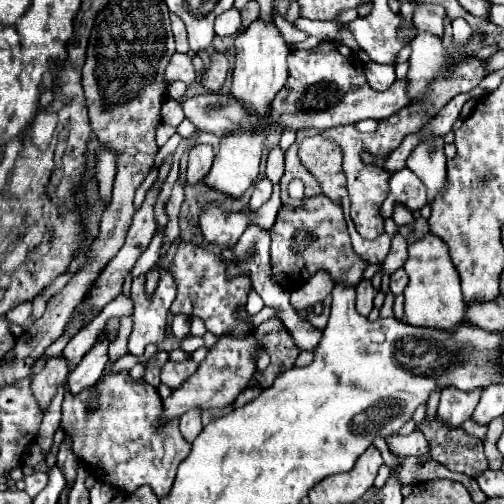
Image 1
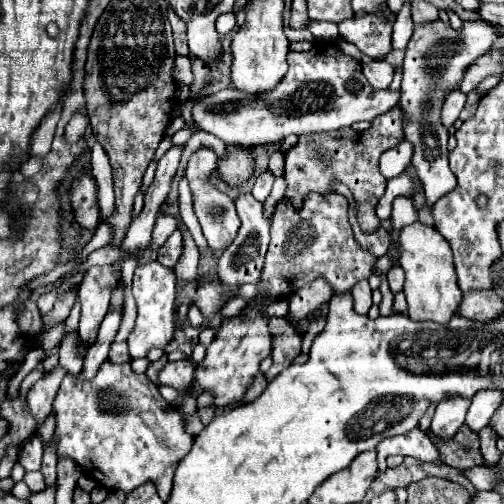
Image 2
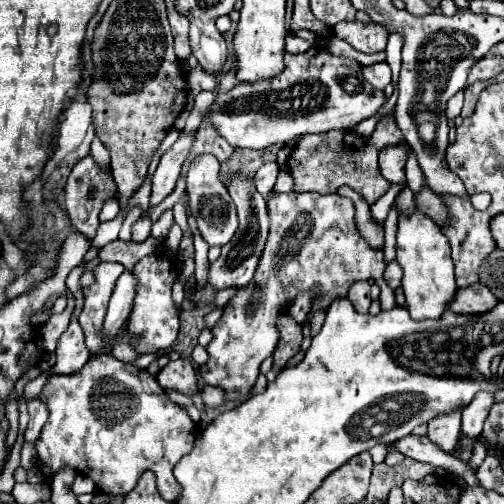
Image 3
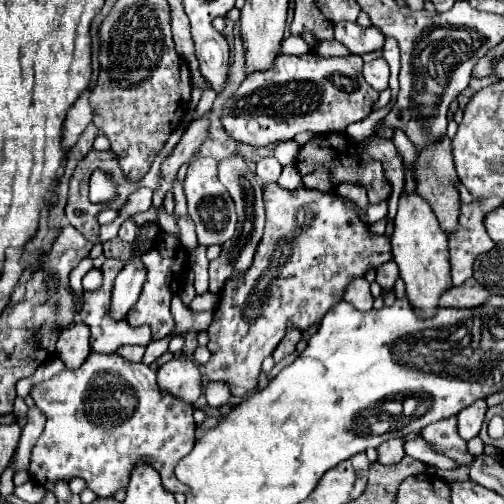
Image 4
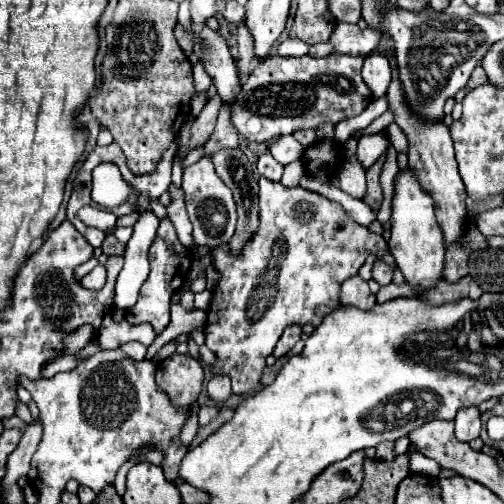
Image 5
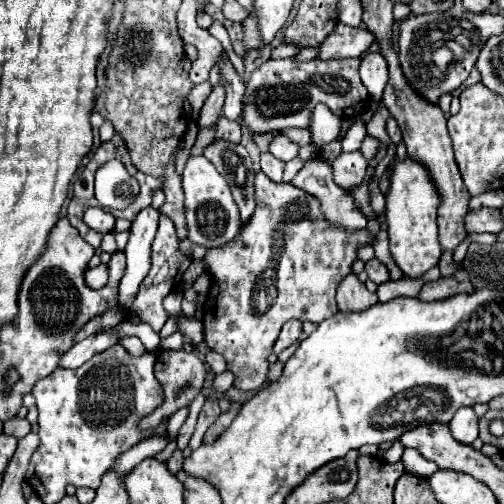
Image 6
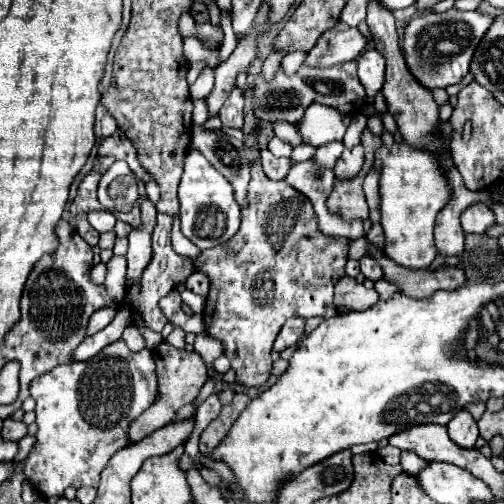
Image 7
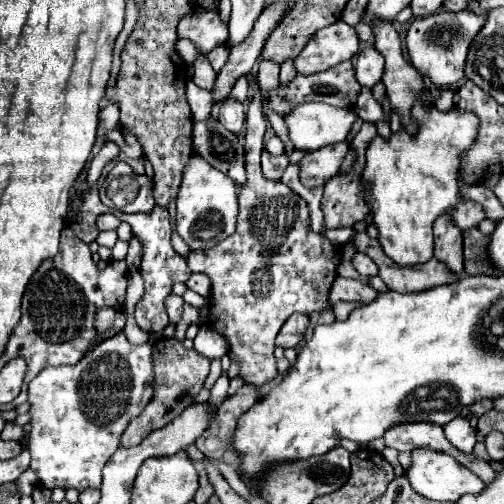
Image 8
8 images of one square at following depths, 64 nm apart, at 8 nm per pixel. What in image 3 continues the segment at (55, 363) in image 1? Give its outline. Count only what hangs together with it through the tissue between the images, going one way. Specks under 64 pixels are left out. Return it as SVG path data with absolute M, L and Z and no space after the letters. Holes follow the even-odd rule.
M34 396L32 400L28 400L28 414L30 414L30 422L24 432L24 442L32 444L32 442L36 442L42 426L48 420L48 410L44 408L44 404L40 404L40 396Z

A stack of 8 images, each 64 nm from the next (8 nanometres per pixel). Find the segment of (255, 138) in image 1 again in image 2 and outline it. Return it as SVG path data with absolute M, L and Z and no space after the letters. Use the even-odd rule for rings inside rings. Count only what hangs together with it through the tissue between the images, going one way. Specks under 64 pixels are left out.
M228 148L226 156L218 162L218 172L220 176L230 184L230 186L240 186L244 180L250 178L254 170L254 160L248 150L244 148Z

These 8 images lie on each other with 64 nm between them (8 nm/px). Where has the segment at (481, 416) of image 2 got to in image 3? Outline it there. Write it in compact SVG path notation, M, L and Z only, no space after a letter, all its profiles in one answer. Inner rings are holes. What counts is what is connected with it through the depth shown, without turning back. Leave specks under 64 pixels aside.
M480 392L468 408L462 410L462 434L468 438L478 438L482 433L484 420L490 412L490 406L494 404L494 396L488 392Z

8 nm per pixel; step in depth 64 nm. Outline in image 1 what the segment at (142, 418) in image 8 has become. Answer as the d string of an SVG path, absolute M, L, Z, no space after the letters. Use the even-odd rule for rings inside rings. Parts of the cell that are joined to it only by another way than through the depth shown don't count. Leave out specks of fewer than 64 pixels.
M168 360L164 364L164 368L162 368L162 374L160 374L162 384L166 384L172 390L176 390L196 372L196 368L198 368L198 364L194 360L184 360L184 362Z

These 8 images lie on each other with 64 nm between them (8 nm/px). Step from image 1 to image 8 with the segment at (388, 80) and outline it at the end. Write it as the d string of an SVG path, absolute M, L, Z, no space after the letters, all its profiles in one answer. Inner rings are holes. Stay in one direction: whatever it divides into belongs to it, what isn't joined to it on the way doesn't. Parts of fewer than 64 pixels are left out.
M368 46L362 52L358 52L358 62L356 62L354 70L356 70L358 82L362 86L372 88L382 78L382 72L384 72L384 56L380 56L380 52L374 46Z

